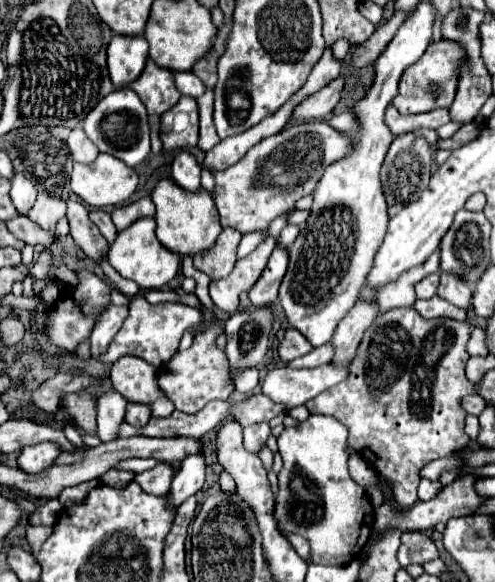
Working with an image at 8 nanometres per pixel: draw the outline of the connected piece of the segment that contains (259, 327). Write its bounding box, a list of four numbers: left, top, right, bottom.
[225,309,271,377]

